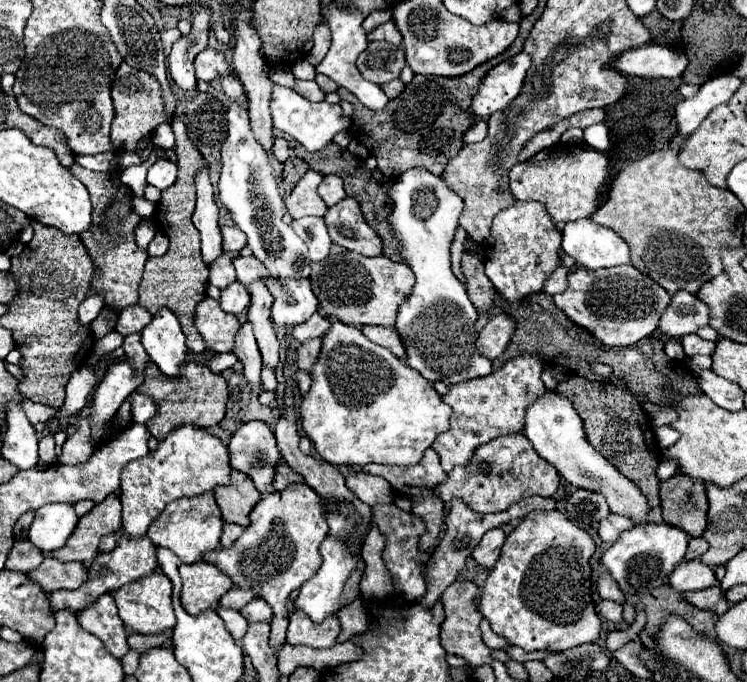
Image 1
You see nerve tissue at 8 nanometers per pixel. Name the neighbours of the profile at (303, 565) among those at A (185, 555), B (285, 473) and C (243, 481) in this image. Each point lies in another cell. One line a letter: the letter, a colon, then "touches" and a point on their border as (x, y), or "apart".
A: touches (210, 551)
B: touches (288, 485)
C: touches (251, 510)

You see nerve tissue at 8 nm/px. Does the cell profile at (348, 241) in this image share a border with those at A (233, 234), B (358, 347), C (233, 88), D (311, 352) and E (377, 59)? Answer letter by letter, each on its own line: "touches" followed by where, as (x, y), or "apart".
A: apart
B: apart
C: apart
D: apart
E: apart

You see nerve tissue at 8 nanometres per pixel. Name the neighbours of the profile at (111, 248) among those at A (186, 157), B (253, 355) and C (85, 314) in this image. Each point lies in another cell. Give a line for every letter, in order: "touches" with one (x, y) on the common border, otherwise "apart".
A: touches (141, 279)
B: apart
C: touches (103, 296)

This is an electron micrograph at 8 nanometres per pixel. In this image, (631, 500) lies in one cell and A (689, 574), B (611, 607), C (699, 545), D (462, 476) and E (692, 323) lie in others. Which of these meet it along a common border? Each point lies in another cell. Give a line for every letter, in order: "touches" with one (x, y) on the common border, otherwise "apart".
A: apart
B: apart
C: apart
D: touches (541, 456)
E: apart

